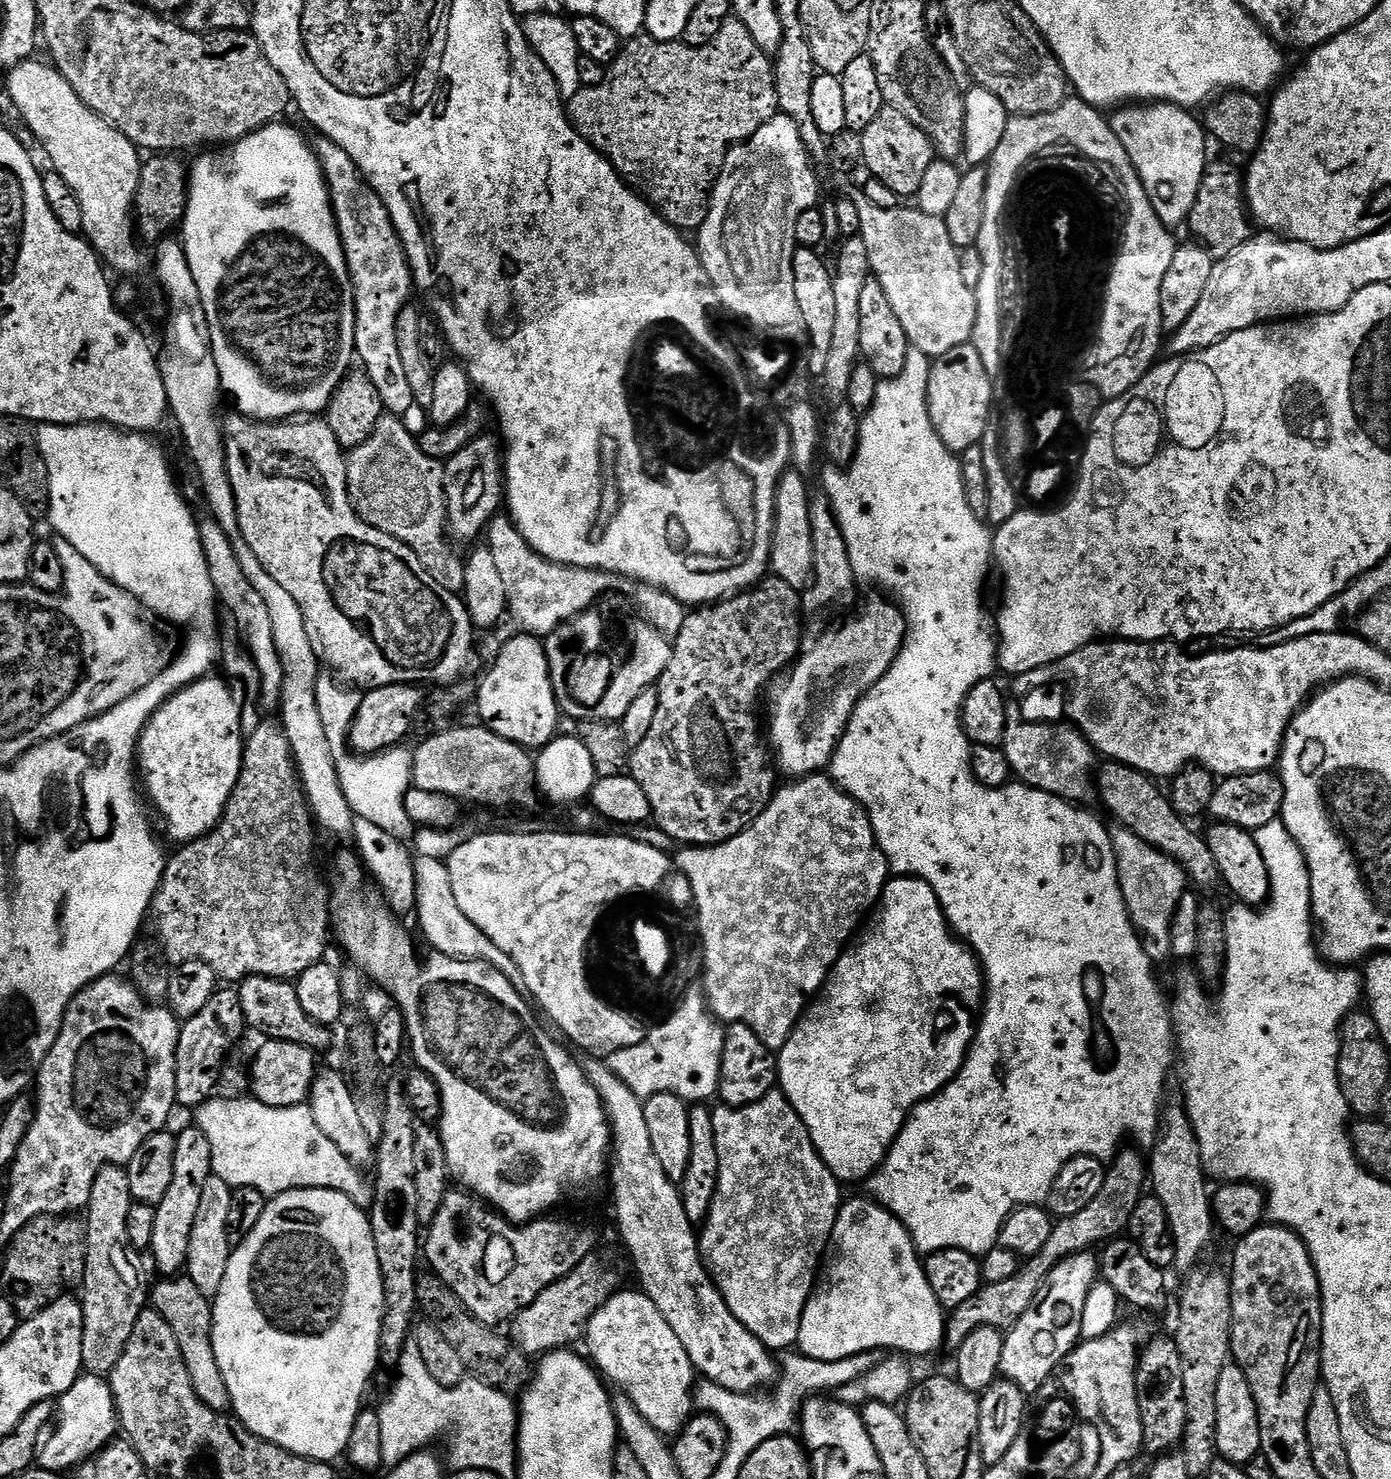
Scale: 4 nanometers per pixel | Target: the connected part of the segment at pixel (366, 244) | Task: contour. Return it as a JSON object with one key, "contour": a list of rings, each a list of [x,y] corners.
{"contour":[[[317,139],[314,144],[316,159],[324,172],[324,180],[328,184],[328,193],[332,199],[332,212],[336,215],[338,234],[342,238],[342,246],[346,254],[348,269],[352,275],[354,298],[356,299],[356,356],[363,370],[372,379],[381,395],[383,407],[393,416],[403,418],[406,410],[413,404],[409,379],[402,367],[401,355],[398,354],[398,341],[395,338],[395,326],[398,314],[409,303],[408,295],[413,295],[412,267],[408,264],[408,256],[404,252],[404,243],[396,232],[394,222],[382,202],[382,198],[368,185],[364,175],[356,169],[356,163],[333,140]]]}

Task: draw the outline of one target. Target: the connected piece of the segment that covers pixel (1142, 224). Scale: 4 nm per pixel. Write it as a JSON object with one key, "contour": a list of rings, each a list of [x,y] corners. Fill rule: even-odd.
{"contour":[[[1065,98],[1057,108],[1049,112],[1043,112],[1037,116],[1012,116],[1009,119],[1006,134],[1002,134],[1002,142],[998,142],[998,150],[992,155],[992,159],[987,165],[988,185],[984,202],[984,221],[980,231],[980,238],[983,241],[982,248],[985,253],[997,251],[997,240],[1002,231],[1001,224],[996,221],[997,209],[1000,209],[1001,199],[1008,191],[1008,184],[1011,184],[1012,172],[1021,163],[1023,156],[1031,156],[1032,152],[1036,152],[1040,148],[1040,145],[1059,138],[1072,140],[1072,143],[1080,145],[1086,160],[1091,160],[1093,164],[1097,164],[1099,160],[1108,161],[1112,167],[1116,168],[1116,172],[1124,177],[1124,183],[1129,189],[1132,218],[1128,222],[1127,244],[1125,244],[1124,253],[1120,257],[1119,268],[1116,268],[1116,275],[1113,277],[1107,316],[1104,321],[1104,333],[1101,336],[1099,359],[1093,374],[1096,384],[1100,384],[1100,388],[1103,388],[1101,394],[1106,398],[1115,398],[1129,392],[1153,368],[1161,355],[1161,353],[1159,354],[1160,348],[1162,352],[1160,336],[1165,335],[1162,326],[1162,278],[1166,278],[1166,270],[1170,270],[1170,262],[1174,262],[1178,240],[1177,237],[1174,238],[1168,233],[1171,232],[1169,225],[1164,224],[1158,218],[1152,200],[1146,194],[1145,187],[1142,186],[1134,166],[1124,157],[1126,146],[1122,146],[1122,142],[1118,142],[1118,134],[1114,134],[1109,117],[1101,109],[1079,98]]]}

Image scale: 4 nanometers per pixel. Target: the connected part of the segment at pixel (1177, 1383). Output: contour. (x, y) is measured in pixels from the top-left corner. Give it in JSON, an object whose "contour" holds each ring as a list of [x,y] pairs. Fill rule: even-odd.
{"contour":[[[1171,1335],[1156,1336],[1145,1343],[1136,1361],[1138,1410],[1144,1427],[1143,1451],[1153,1452],[1159,1458],[1171,1453],[1184,1439],[1186,1426],[1186,1402],[1182,1394],[1182,1366],[1178,1358],[1176,1341]]]}

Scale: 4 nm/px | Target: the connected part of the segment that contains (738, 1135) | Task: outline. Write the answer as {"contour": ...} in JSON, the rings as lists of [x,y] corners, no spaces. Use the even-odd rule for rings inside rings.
{"contour":[[[779,1090],[768,1092],[758,1102],[747,1104],[741,1108],[727,1106],[713,1107],[711,1109],[714,1122],[714,1142],[718,1146],[718,1186],[712,1199],[712,1205],[708,1216],[704,1219],[702,1231],[699,1233],[700,1254],[704,1257],[704,1265],[708,1267],[708,1273],[716,1288],[722,1294],[726,1306],[730,1306],[730,1314],[754,1334],[770,1350],[788,1350],[796,1344],[798,1330],[802,1326],[802,1314],[806,1310],[806,1302],[812,1297],[818,1279],[818,1269],[822,1264],[822,1257],[828,1247],[828,1240],[834,1230],[834,1222],[840,1213],[842,1195],[840,1196],[841,1181],[825,1166],[802,1118],[794,1110],[794,1106],[785,1098]]]}

